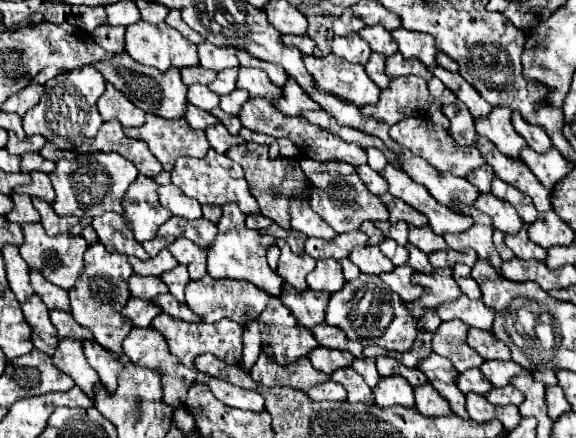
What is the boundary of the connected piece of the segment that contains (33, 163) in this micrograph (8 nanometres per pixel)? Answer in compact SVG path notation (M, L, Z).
M27 153L21 157L21 173L33 173L33 171L51 173L53 169L55 169L55 163L47 161L39 153Z

